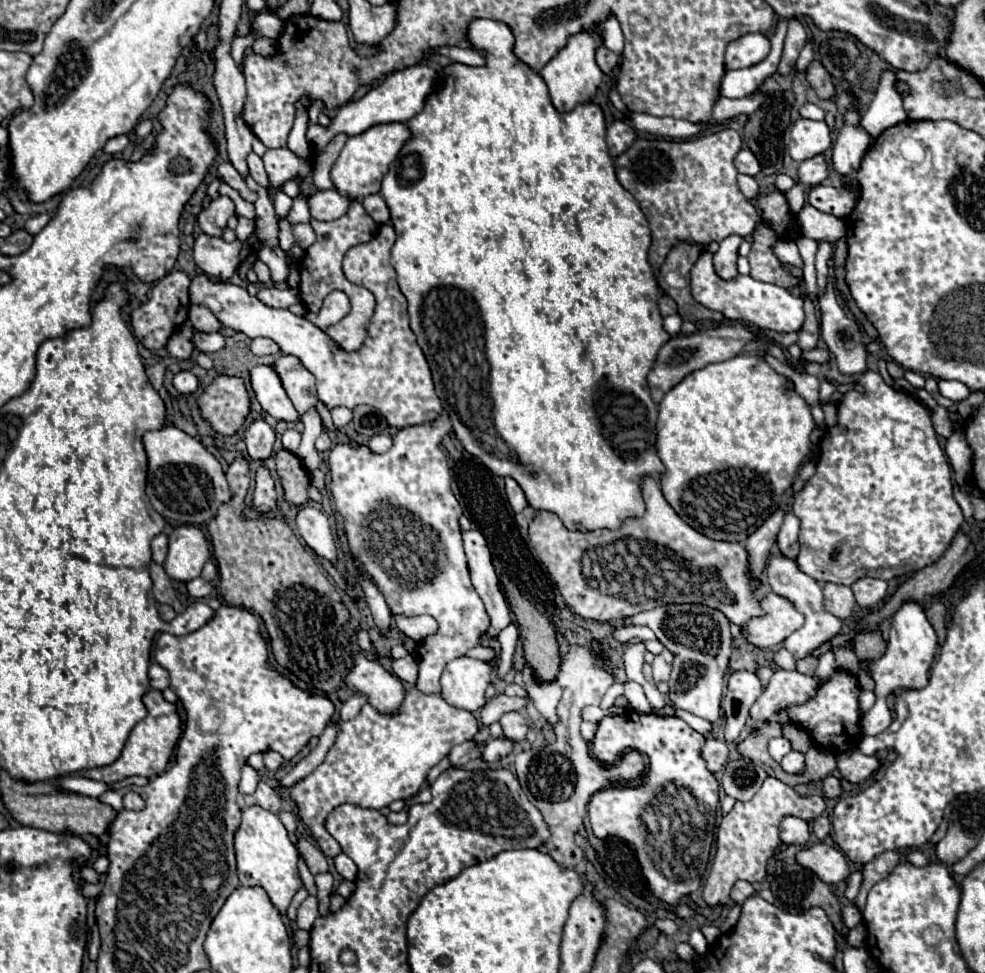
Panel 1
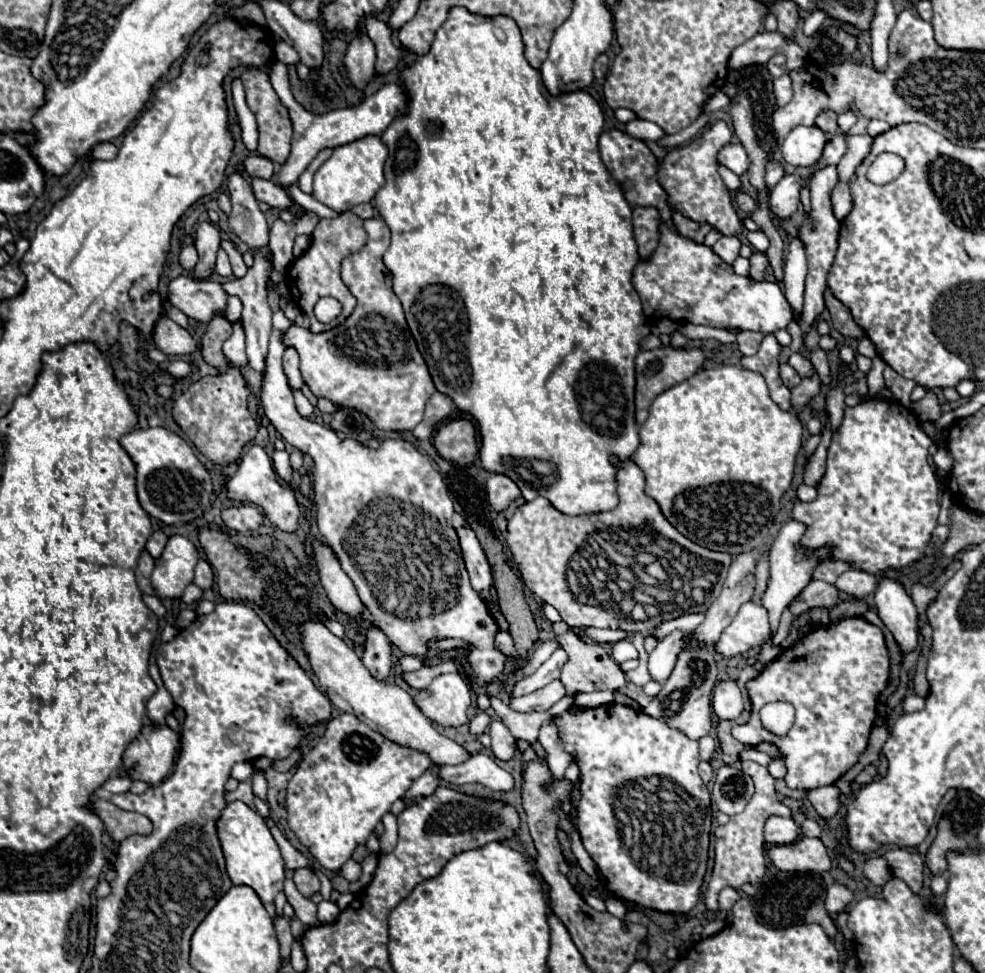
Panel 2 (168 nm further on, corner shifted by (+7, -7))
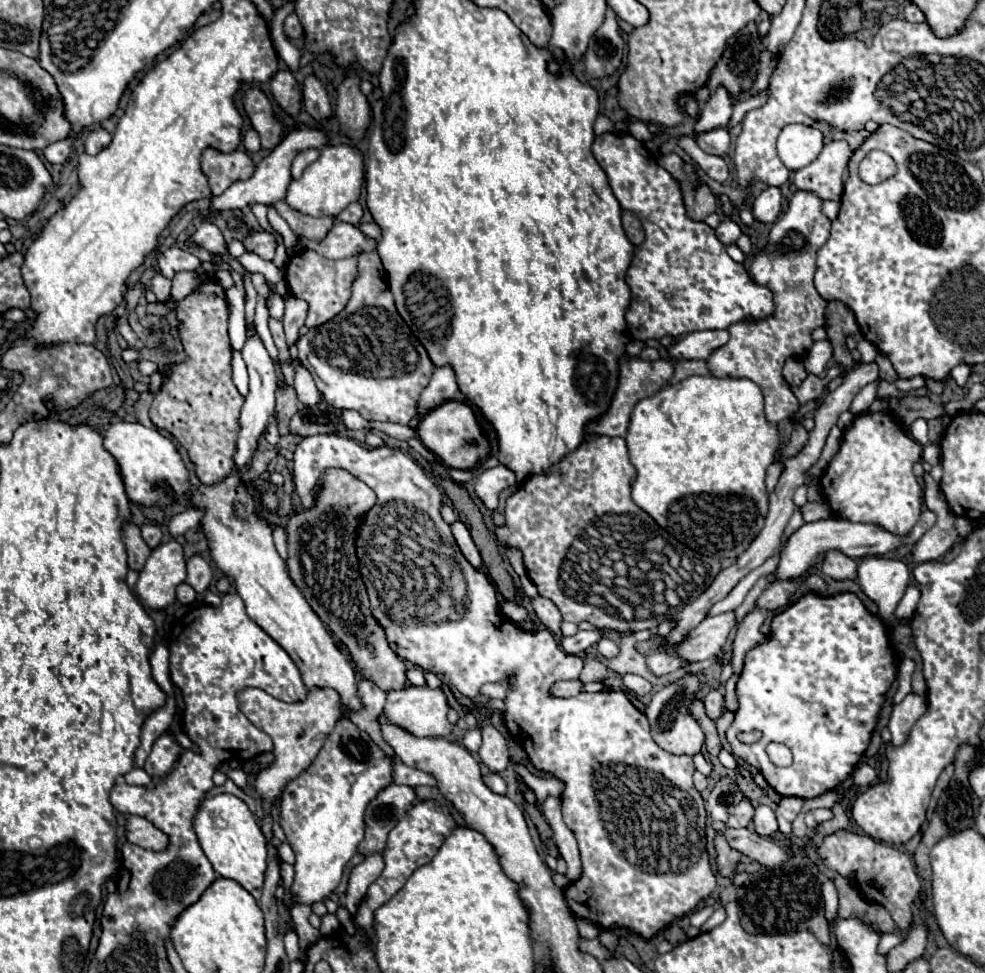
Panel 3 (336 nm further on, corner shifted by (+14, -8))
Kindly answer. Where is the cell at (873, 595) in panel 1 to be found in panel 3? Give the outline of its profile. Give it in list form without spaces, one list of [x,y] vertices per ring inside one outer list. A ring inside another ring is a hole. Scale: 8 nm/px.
[[[826,551],[822,559],[822,571],[832,579],[856,579],[856,561],[842,551]]]

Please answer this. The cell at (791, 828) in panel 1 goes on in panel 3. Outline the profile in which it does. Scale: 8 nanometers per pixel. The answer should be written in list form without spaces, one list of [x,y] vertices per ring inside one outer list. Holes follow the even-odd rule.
[[[758,805],[756,813],[754,813],[754,831],[762,837],[770,837],[778,831],[778,821],[774,811],[768,805]]]

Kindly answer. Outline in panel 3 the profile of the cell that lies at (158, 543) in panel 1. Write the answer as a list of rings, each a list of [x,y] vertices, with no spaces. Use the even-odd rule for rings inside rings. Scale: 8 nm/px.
[[[148,523],[148,525],[142,525],[142,537],[144,537],[146,545],[148,545],[150,549],[154,549],[154,547],[158,547],[158,545],[160,545],[162,531],[160,531],[160,527],[156,527],[156,525]]]

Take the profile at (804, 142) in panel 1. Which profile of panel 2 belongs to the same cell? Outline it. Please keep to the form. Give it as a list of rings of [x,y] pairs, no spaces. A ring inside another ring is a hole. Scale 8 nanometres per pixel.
[[[817,126],[793,128],[781,144],[781,152],[791,166],[813,166],[825,148],[825,134]]]

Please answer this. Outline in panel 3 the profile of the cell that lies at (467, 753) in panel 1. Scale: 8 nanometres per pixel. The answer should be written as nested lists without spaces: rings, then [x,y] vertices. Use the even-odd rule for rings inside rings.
[[[406,785],[384,787],[366,807],[366,813],[364,813],[366,837],[358,845],[358,853],[360,855],[382,853],[386,847],[388,833],[406,815],[414,799],[416,799],[414,789],[408,789]]]

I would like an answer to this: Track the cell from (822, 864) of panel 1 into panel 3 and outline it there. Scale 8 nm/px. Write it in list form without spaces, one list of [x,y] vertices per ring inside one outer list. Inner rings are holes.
[[[716,821],[714,823],[714,829],[724,833],[724,837],[728,839],[730,847],[736,849],[738,853],[758,861],[760,865],[766,865],[766,867],[778,867],[786,857],[790,857],[792,853],[778,847],[770,837],[762,837],[746,827],[740,827],[740,829],[726,829],[724,823]]]

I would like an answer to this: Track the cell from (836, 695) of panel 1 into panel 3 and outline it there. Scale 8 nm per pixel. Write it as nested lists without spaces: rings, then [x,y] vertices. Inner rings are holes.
[[[806,593],[772,617],[768,639],[752,647],[744,657],[744,669],[736,683],[738,711],[726,733],[728,743],[732,745],[732,755],[746,765],[756,767],[780,797],[820,797],[836,789],[862,759],[894,679],[896,655],[890,649],[890,629],[878,615],[872,615],[854,593],[838,593],[830,597]],[[752,729],[762,731],[762,737],[756,743],[740,743],[736,739],[738,731]],[[772,741],[790,747],[794,755],[790,767],[776,767],[768,759],[766,745]]]

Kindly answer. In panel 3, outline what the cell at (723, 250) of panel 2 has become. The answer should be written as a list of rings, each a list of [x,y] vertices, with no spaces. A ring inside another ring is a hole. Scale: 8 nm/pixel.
[[[724,219],[718,227],[716,227],[716,235],[720,237],[720,241],[724,245],[732,245],[736,243],[736,239],[742,235],[742,227],[736,223],[736,219]]]

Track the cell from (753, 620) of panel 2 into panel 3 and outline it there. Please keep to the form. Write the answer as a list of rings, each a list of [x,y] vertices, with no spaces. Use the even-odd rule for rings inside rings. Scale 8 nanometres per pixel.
[[[722,613],[706,617],[698,627],[688,631],[680,643],[666,643],[664,635],[654,635],[648,641],[638,641],[636,649],[642,655],[650,655],[652,651],[664,651],[684,661],[704,661],[720,651],[720,647],[728,637],[728,631],[734,625],[736,625],[734,613]]]

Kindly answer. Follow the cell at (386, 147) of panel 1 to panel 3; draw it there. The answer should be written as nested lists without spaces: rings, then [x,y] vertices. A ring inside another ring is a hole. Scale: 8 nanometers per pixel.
[[[328,145],[320,149],[320,157],[302,171],[300,179],[292,179],[286,191],[286,203],[290,209],[302,215],[336,217],[344,207],[358,201],[362,181],[364,181],[362,155],[350,145],[334,145],[334,147]]]

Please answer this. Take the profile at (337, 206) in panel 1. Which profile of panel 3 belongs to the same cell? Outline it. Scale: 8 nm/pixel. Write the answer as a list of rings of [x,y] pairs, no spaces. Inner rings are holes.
[[[256,231],[256,233],[248,233],[244,239],[242,239],[246,251],[252,251],[256,255],[260,255],[262,259],[274,259],[274,247],[276,247],[276,241],[270,233],[266,231]]]

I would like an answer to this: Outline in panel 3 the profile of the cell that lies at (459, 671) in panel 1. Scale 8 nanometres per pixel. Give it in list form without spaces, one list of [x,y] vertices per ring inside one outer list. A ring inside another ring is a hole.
[[[410,685],[406,689],[388,693],[388,699],[386,699],[386,705],[384,705],[384,717],[390,725],[400,727],[414,737],[446,737],[452,731],[452,725],[446,719],[448,709],[450,707],[448,707],[444,689]]]

